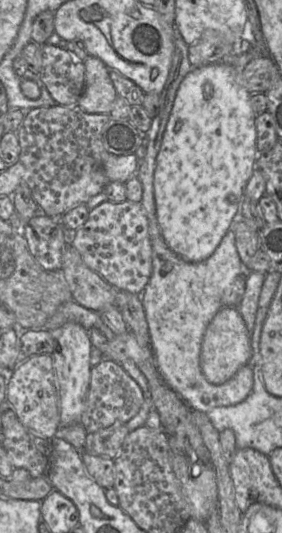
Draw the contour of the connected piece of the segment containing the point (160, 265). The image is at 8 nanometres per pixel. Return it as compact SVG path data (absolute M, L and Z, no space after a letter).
M174 30L174 48L169 75L163 90L163 106L153 117L150 129L145 132L147 149L144 158L139 159L135 177L142 185L141 204L148 220L148 232L152 246L152 273L140 294L150 334L150 346L156 368L163 381L175 391L192 409L208 412L215 407L231 406L243 402L252 392L254 373L251 364L242 366L225 383L210 383L200 367L200 352L205 330L223 307L222 298L226 289L240 274L248 270L242 263L235 245L235 235L228 230L214 253L201 262L187 262L175 254L165 243L156 217L153 192L156 158L163 134L173 108L177 90L185 76L193 69L188 58L188 44L177 30Z

